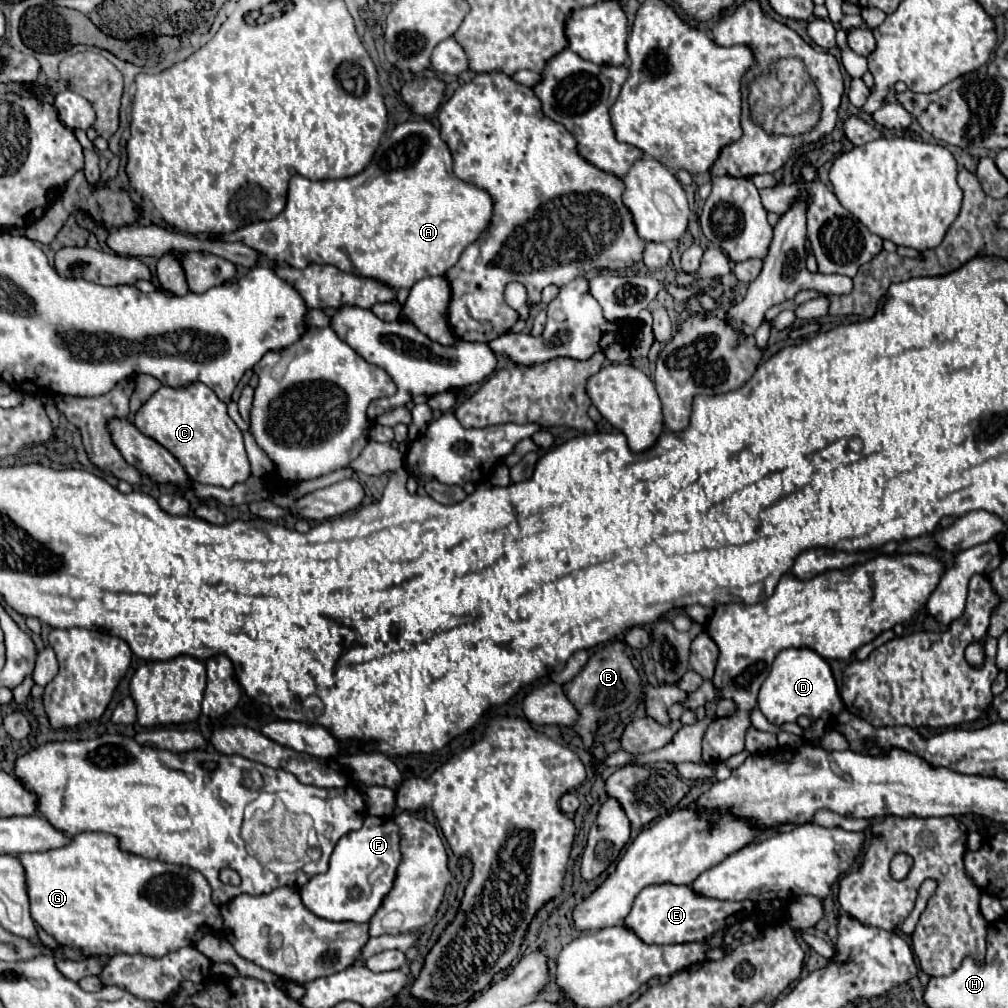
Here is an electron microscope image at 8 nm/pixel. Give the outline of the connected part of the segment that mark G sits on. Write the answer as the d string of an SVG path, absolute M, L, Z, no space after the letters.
M83 832L77 834L69 846L47 852L19 854L19 860L27 872L33 920L47 934L51 934L57 944L81 948L85 956L113 956L125 952L159 958L175 952L177 948L195 946L205 934L221 928L219 906L213 904L211 886L205 886L205 876L201 872L189 866L183 868L125 852L119 848L117 836L103 832Z

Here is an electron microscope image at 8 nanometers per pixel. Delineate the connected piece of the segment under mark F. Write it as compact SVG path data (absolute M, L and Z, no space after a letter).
M367 816L363 828L339 838L329 858L329 870L313 876L303 888L303 904L317 916L343 922L369 922L393 888L397 868L401 864L401 834L393 820Z

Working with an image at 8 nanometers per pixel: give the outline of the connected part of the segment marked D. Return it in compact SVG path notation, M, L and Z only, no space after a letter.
M787 648L775 658L773 670L759 690L757 706L763 716L773 724L795 722L801 714L809 718L837 716L837 712L843 712L845 708L841 704L831 666L811 648Z

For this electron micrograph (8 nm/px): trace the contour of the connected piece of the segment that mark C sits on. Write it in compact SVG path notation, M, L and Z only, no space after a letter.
M201 382L181 388L161 386L135 412L133 424L141 434L167 448L179 460L179 464L185 466L191 480L199 484L231 488L237 482L245 482L251 474L241 430L229 418L225 402L221 402L215 392Z

